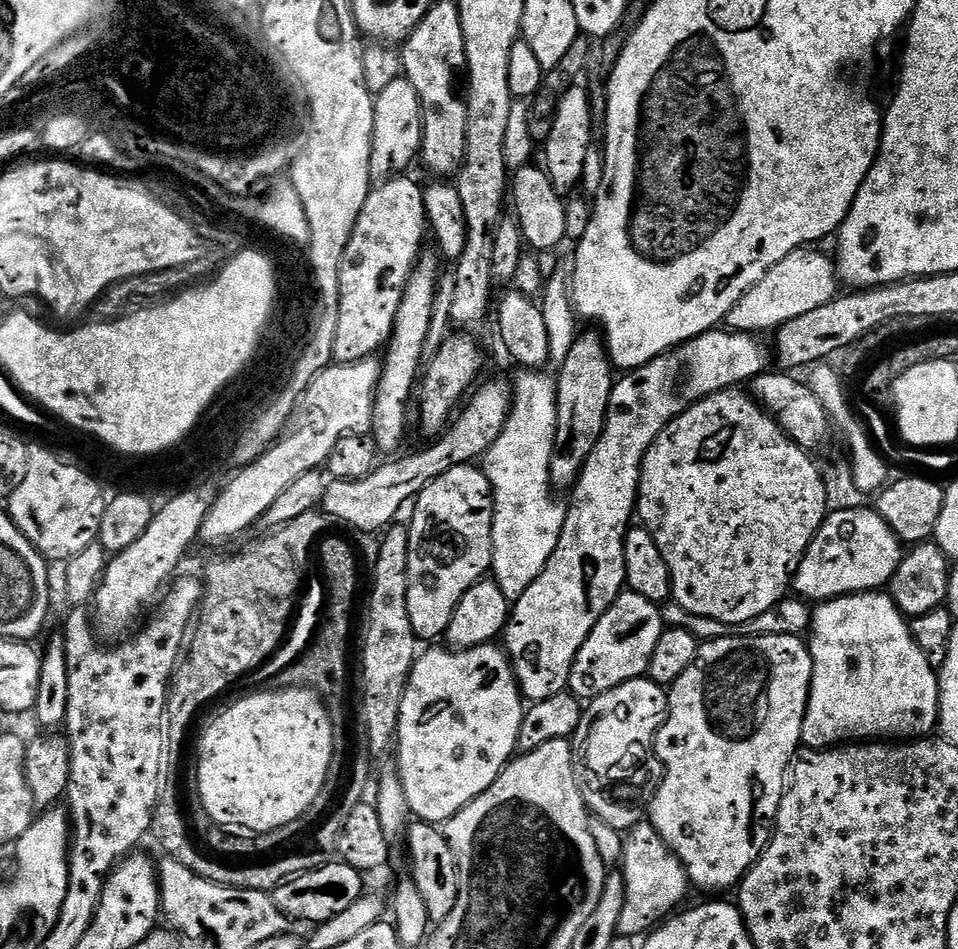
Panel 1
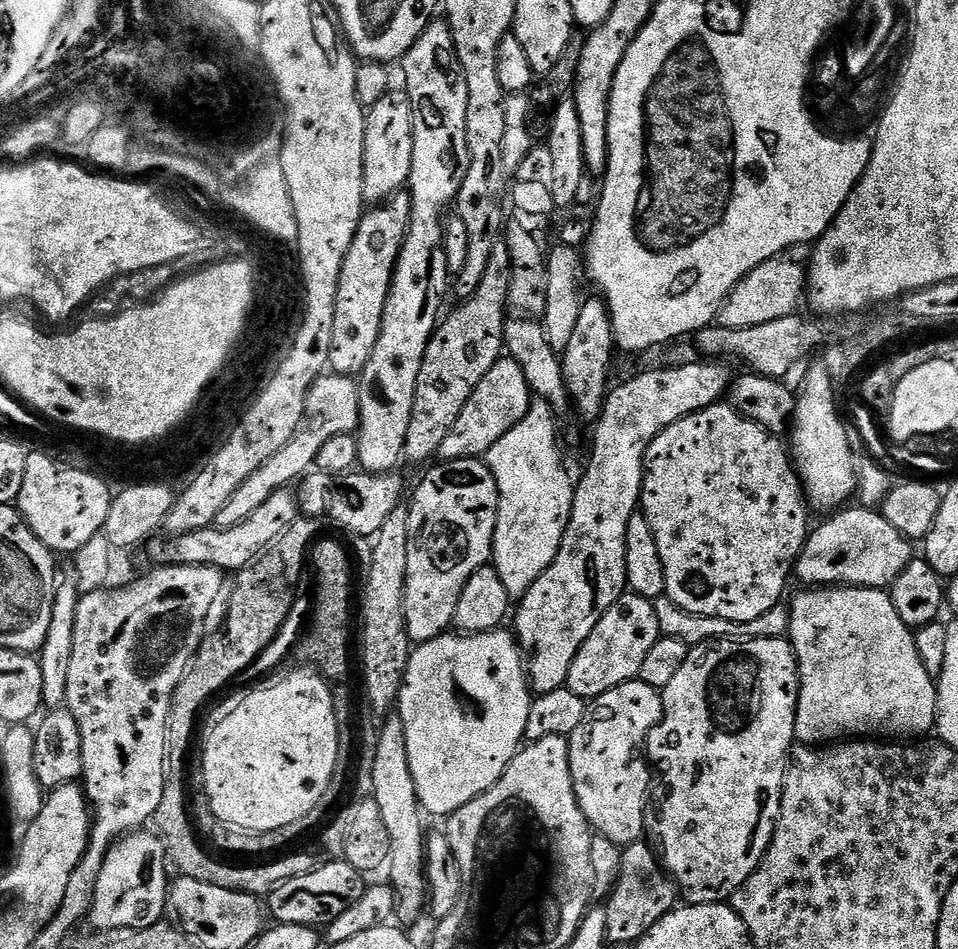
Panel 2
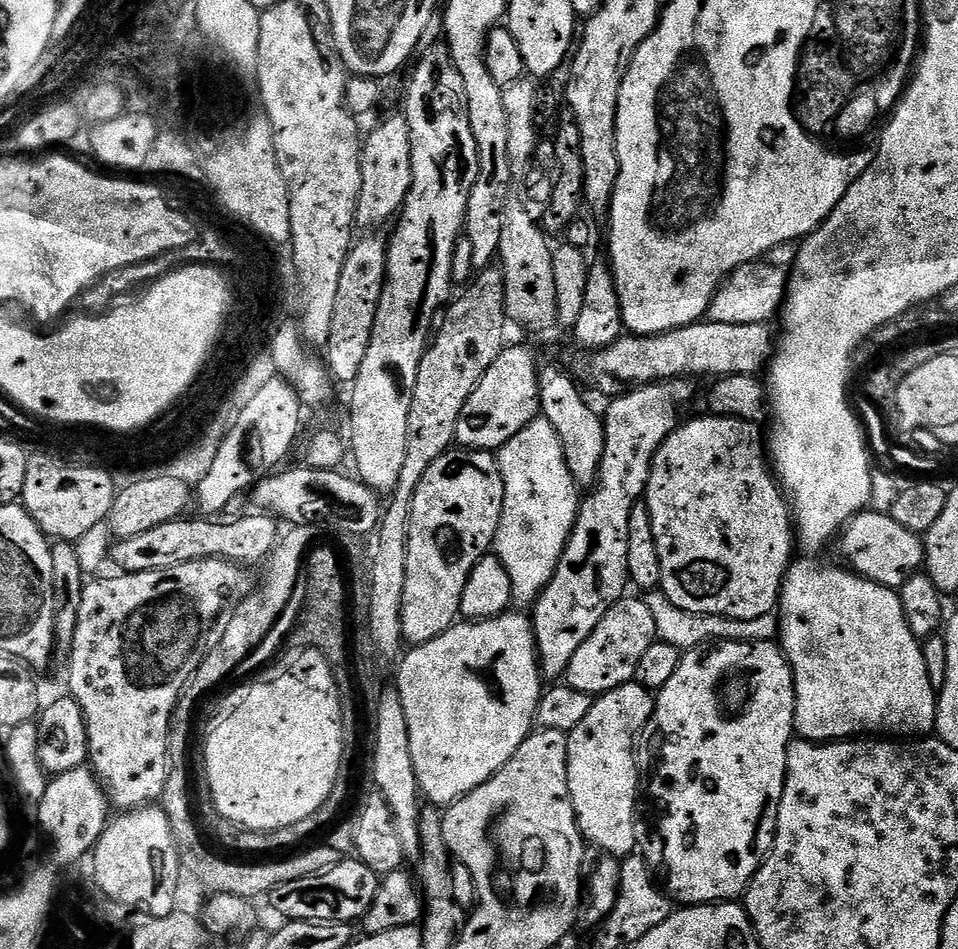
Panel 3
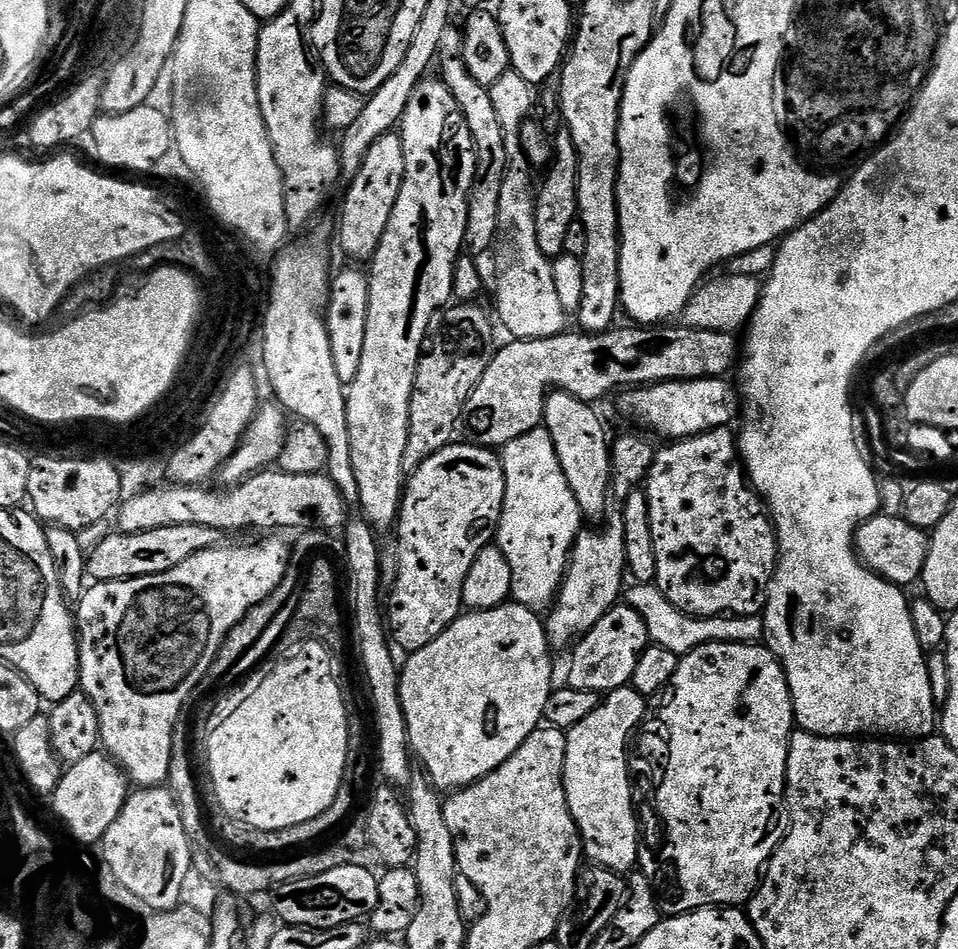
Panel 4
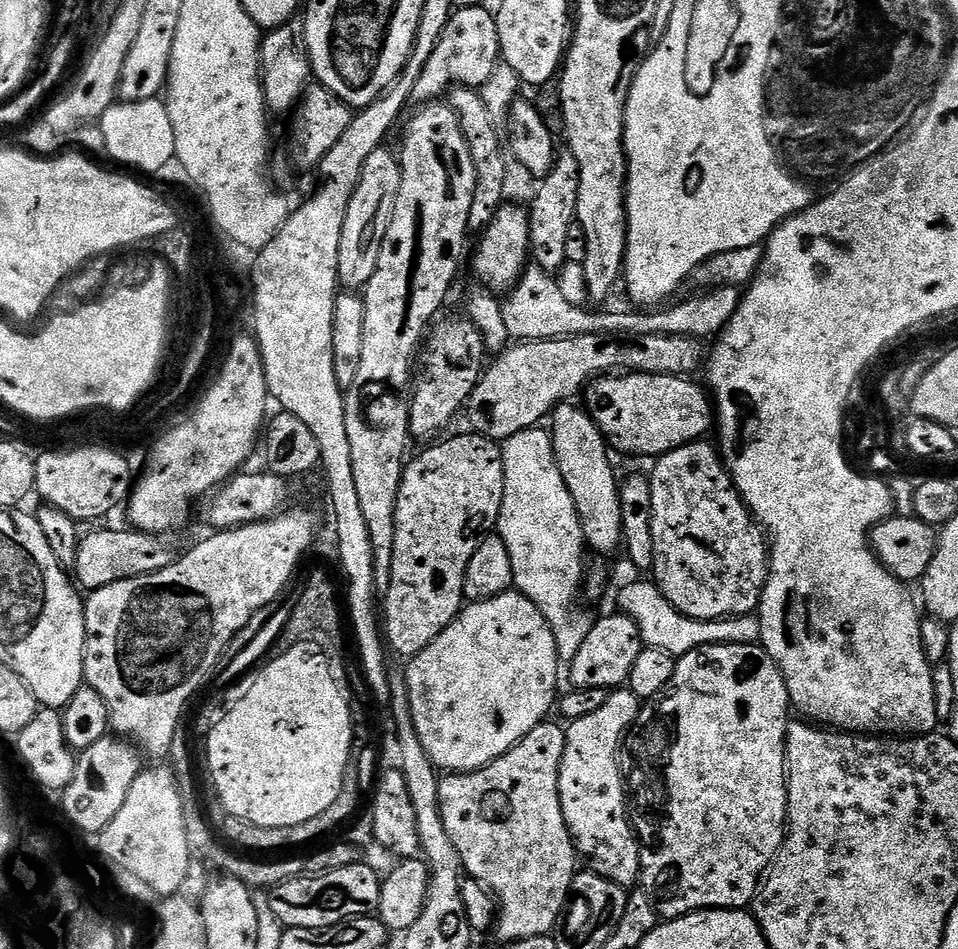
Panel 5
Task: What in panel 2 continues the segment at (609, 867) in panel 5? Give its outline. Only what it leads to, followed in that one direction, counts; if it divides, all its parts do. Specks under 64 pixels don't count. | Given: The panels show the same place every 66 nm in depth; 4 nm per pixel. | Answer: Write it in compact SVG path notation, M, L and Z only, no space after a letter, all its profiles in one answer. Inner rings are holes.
M639 678L614 686L587 705L582 722L568 736L570 774L578 806L593 833L621 846L635 844L644 832L644 811L648 808L648 787L652 772L644 757L648 735L664 719L661 689L646 686Z

